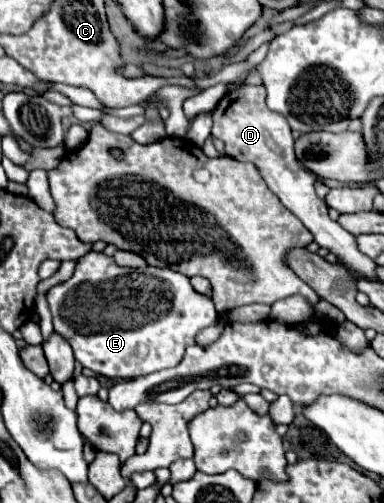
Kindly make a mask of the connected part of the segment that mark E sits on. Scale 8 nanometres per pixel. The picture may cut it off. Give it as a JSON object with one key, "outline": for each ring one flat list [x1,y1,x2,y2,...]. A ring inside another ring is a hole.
{"outline":[[102,251,76,259,72,277,48,289,46,301,54,317,54,331,70,343,74,359,110,379,132,379,176,367,186,347,196,343,196,335,218,323,214,301,196,293,186,275,166,267,120,267],[106,281,110,281,110,295,94,295,94,287]]}

